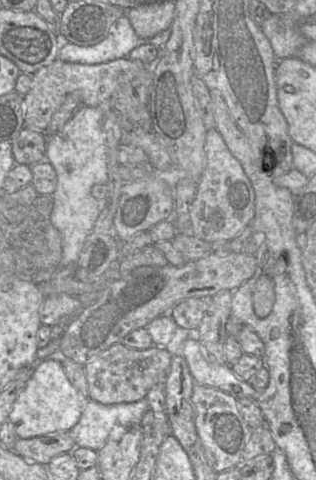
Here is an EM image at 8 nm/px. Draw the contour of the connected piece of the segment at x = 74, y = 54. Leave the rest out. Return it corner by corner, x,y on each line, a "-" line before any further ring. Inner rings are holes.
127,16
118,18
108,35
92,46
80,46
73,43
62,44
57,59
87,65
96,65
126,58
136,47
152,44
161,48
169,40
171,28
168,28
151,38
140,38
136,35

